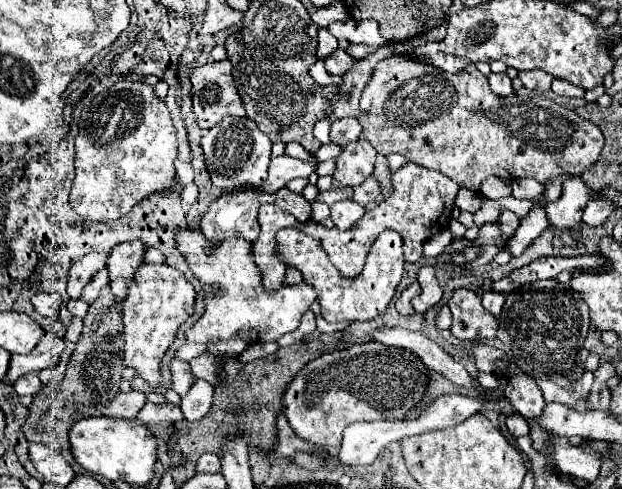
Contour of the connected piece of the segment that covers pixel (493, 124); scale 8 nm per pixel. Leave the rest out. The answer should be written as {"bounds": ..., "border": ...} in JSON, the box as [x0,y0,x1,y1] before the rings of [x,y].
{"bounds":[358,53,604,191],"border":[[[400,53],[380,61],[374,67],[374,75],[360,97],[358,121],[362,125],[360,139],[370,141],[378,153],[400,153],[416,165],[446,173],[458,181],[460,187],[470,191],[478,191],[482,181],[488,177],[500,177],[506,181],[514,181],[514,177],[532,177],[538,183],[544,183],[550,177],[558,177],[558,173],[582,175],[582,171],[596,163],[604,147],[602,131],[594,123],[582,119],[576,111],[570,111],[556,101],[538,95],[494,95],[488,87],[488,79],[476,69],[474,63],[468,63],[466,69],[450,75],[442,73],[442,69],[434,69],[434,65],[410,61],[410,57],[402,57]]]}

